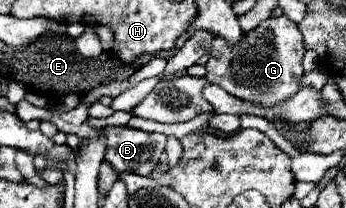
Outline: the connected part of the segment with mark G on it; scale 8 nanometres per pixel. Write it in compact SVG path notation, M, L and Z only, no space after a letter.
M287 16L267 18L241 40L241 44L229 46L225 38L213 36L209 60L205 64L205 78L209 82L221 86L225 92L237 98L257 102L259 106L277 106L277 102L285 102L285 98L291 98L301 90L301 80L305 76L301 66L305 46L295 22L291 22Z

